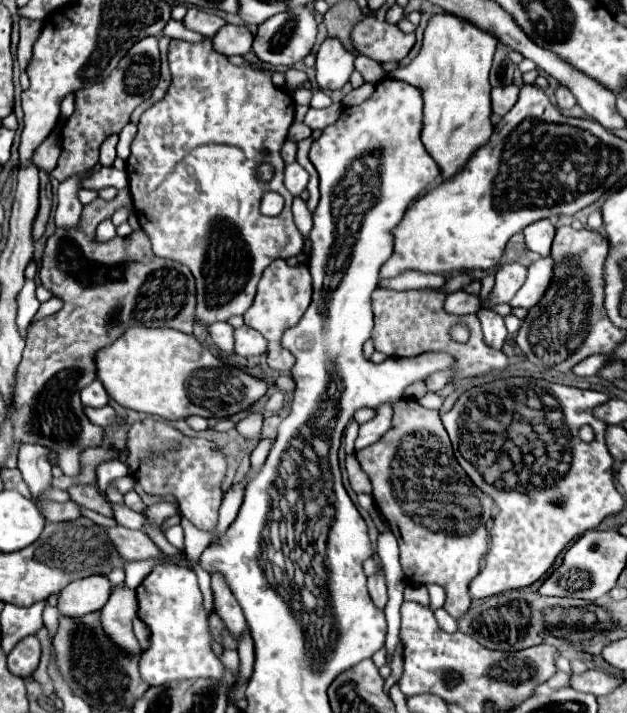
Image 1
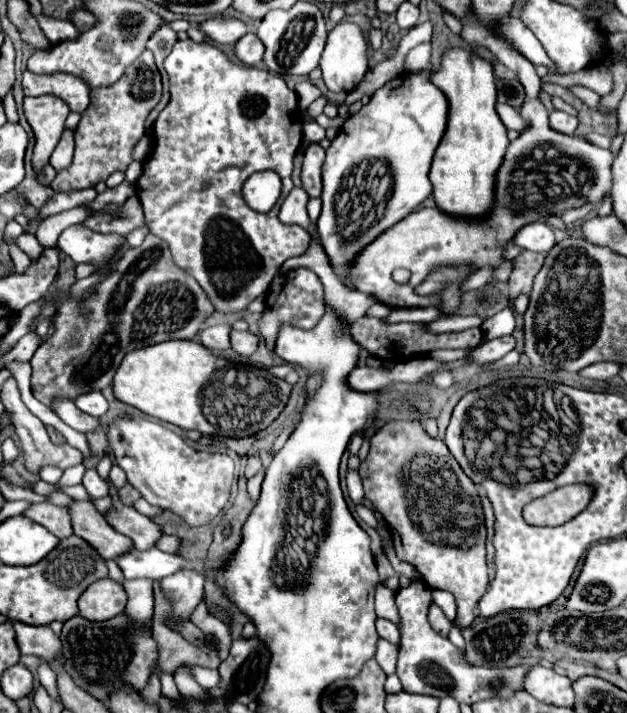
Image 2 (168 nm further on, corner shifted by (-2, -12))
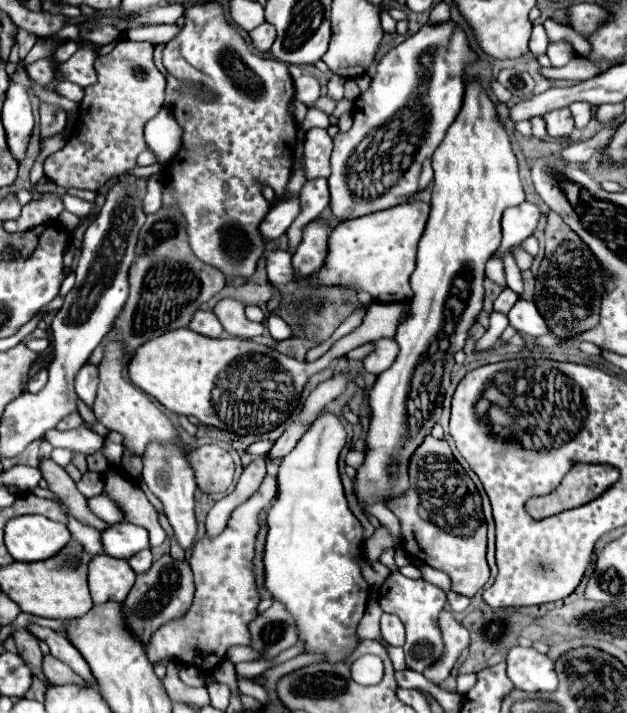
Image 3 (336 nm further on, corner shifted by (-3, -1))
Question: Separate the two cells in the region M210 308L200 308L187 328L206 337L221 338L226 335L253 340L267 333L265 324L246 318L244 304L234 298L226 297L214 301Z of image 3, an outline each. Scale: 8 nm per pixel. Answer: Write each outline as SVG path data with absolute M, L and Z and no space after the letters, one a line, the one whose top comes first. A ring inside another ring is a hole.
M226 297L214 301L210 307L218 317L226 335L253 340L267 333L265 324L256 323L246 318L244 304L234 298Z
M200 308L194 312L194 316L187 326L190 331L195 331L206 337L221 338L225 335L225 330L214 312L210 308Z

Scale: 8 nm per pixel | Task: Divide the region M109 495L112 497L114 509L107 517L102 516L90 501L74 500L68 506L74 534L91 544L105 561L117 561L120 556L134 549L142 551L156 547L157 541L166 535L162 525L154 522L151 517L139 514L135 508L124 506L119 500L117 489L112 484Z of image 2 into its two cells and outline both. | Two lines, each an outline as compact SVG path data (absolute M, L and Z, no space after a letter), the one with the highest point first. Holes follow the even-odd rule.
M110 485L109 495L113 501L113 511L106 519L111 526L121 532L124 536L131 538L134 549L147 550L156 547L157 541L166 535L162 525L154 522L154 519L139 512L129 506L124 506L118 497L118 491Z
M74 500L68 507L74 534L91 544L105 561L117 561L134 550L131 538L115 530L92 502Z

